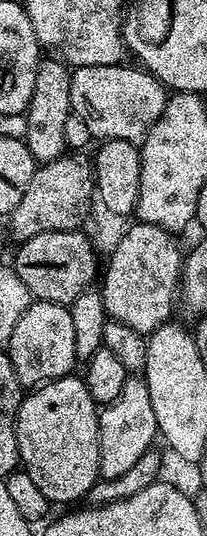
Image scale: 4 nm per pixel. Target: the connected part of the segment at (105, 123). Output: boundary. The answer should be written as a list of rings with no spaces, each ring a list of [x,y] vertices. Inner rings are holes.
[[[127,65],[77,66],[71,70],[71,113],[85,120],[92,139],[116,138],[136,144],[142,143],[143,137],[165,108],[169,97],[168,87],[164,86],[150,70],[138,65]]]

